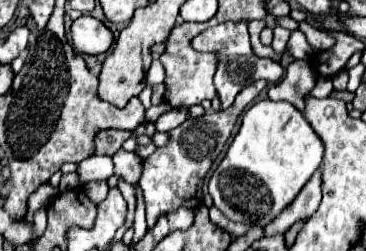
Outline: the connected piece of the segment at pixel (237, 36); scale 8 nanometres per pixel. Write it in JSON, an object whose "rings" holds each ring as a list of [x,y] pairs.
{"rings":[[[224,22],[224,24],[218,24],[214,28],[208,28],[204,30],[202,34],[198,34],[194,40],[192,40],[192,48],[196,46],[212,46],[212,52],[218,52],[220,56],[220,62],[218,62],[218,70],[216,70],[216,76],[214,76],[214,86],[218,90],[218,96],[220,96],[220,102],[222,102],[222,108],[228,108],[232,106],[236,94],[250,86],[254,80],[258,78],[264,78],[268,82],[278,82],[280,76],[284,74],[282,66],[270,58],[258,58],[252,48],[250,48],[250,36],[248,36],[248,24],[246,22]]]}

